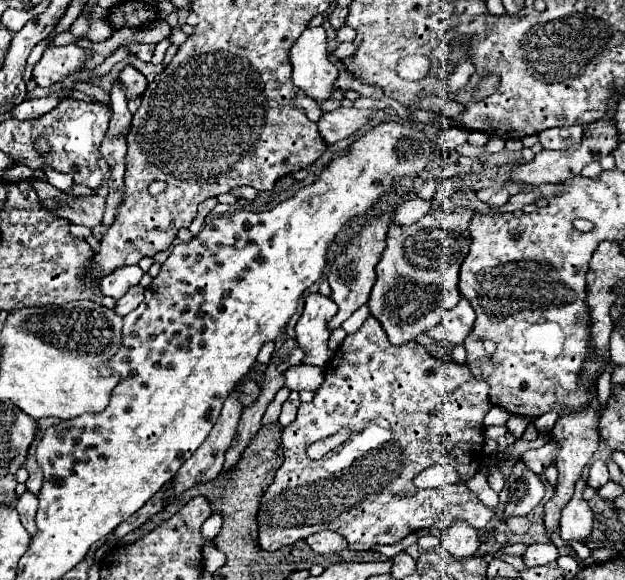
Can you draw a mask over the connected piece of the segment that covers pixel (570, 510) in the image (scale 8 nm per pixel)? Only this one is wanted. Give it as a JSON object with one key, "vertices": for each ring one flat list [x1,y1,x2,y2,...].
{"vertices":[[577,480,575,496,561,512,559,534,563,542,587,542,587,538,593,532,595,514,589,508,589,504,583,500,583,488,585,488,585,482]]}

